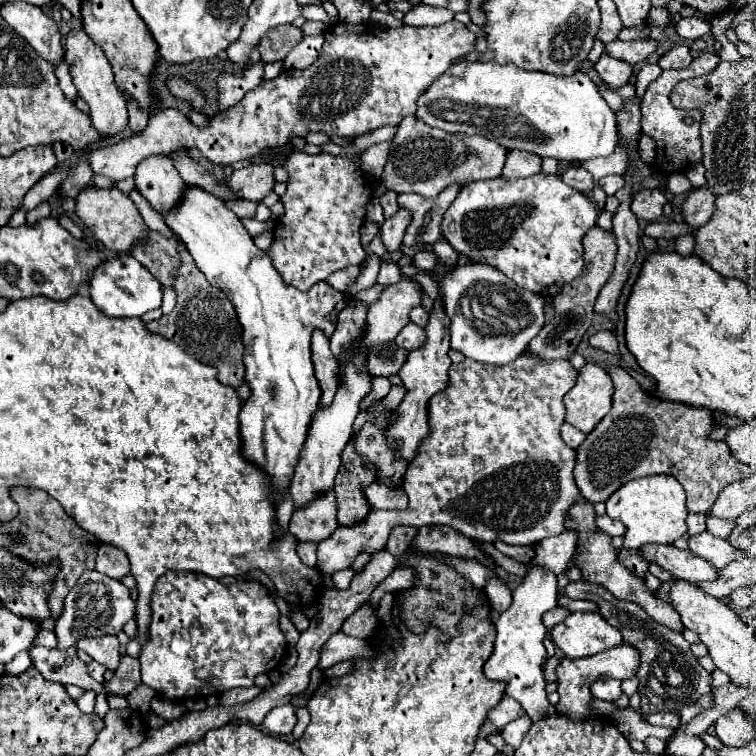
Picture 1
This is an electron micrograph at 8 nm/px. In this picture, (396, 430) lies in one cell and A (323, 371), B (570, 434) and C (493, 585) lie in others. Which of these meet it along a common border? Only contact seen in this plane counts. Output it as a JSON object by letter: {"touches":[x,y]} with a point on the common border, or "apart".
{"A":"apart","B":"apart","C":"apart"}

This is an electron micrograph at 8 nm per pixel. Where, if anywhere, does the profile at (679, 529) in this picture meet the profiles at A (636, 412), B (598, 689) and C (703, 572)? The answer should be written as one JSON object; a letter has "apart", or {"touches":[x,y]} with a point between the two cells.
{"A":{"touches":[656,474]},"B":"apart","C":{"touches":[656,543]}}

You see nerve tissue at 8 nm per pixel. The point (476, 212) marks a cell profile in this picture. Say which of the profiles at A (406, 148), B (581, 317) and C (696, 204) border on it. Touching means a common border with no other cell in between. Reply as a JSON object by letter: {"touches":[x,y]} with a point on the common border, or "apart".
{"A":{"touches":[480,180]},"B":{"touches":[583,261]},"C":"apart"}

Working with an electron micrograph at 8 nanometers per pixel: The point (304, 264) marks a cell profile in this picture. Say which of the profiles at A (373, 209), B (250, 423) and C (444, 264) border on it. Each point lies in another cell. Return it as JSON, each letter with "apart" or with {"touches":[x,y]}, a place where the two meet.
{"A":{"touches":[365,207]},"B":{"touches":[288,283]},"C":"apart"}

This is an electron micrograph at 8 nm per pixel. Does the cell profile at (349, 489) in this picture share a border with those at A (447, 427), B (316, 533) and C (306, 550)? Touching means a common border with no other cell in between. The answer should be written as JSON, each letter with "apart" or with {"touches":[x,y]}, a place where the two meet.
{"A":{"touches":[356,522]},"B":{"touches":[336,506]},"C":"apart"}

